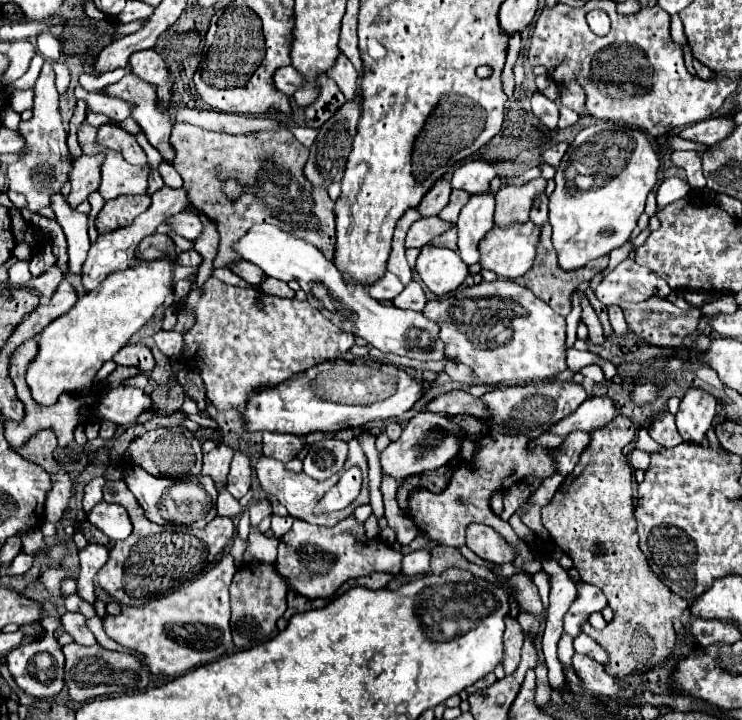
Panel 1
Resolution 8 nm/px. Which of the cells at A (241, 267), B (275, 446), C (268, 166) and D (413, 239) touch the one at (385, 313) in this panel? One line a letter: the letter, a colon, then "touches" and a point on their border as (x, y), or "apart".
A: touches (254, 265)
B: apart
C: touches (304, 238)
D: apart

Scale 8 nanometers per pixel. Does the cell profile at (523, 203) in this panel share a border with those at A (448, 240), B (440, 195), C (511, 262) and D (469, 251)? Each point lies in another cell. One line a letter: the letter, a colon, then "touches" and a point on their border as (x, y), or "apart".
A: apart
B: apart
C: touches (512, 222)
D: touches (494, 203)

